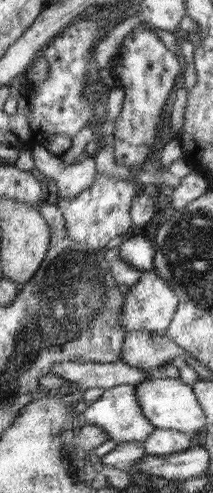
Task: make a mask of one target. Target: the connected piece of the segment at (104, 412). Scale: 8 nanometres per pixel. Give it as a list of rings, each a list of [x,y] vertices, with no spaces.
[[[122,384],[105,389],[102,396],[82,412],[85,415],[85,424],[91,423],[103,429],[109,435],[109,439],[113,439],[117,445],[122,442],[142,443],[153,433],[155,426],[149,422],[149,418],[141,410],[137,402],[136,390],[137,386],[133,384]]]

